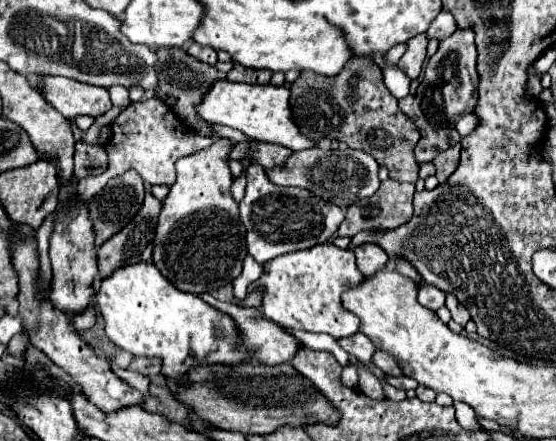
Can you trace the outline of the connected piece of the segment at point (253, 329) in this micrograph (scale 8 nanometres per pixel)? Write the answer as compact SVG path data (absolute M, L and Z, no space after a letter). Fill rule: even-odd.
M209 293L199 294L213 307L220 307L220 311L228 313L238 329L242 331L242 349L248 345L254 345L258 351L252 355L252 361L266 363L266 365L278 365L278 363L288 363L296 351L298 351L298 341L280 325L274 321L268 321L260 315L258 309L252 307L240 307L234 303L220 303Z

